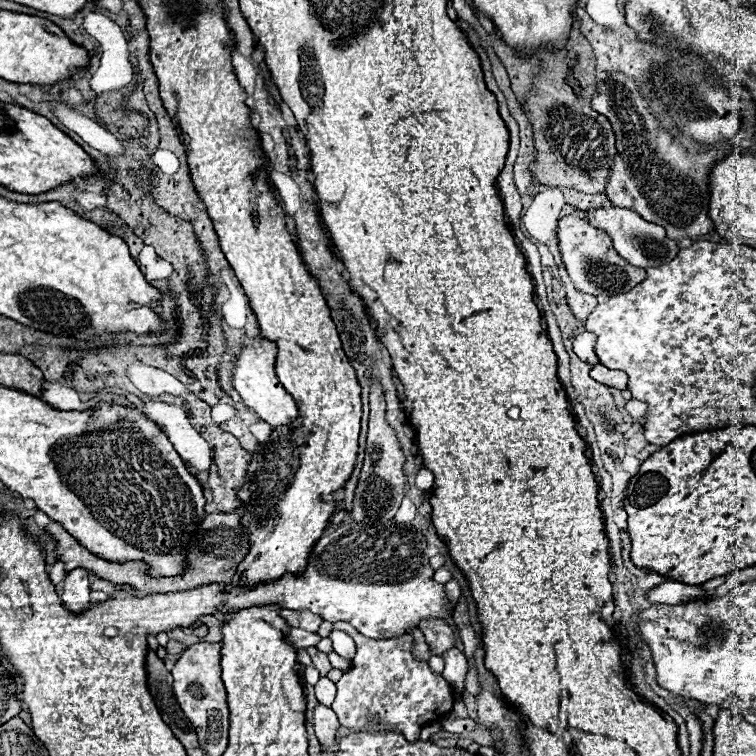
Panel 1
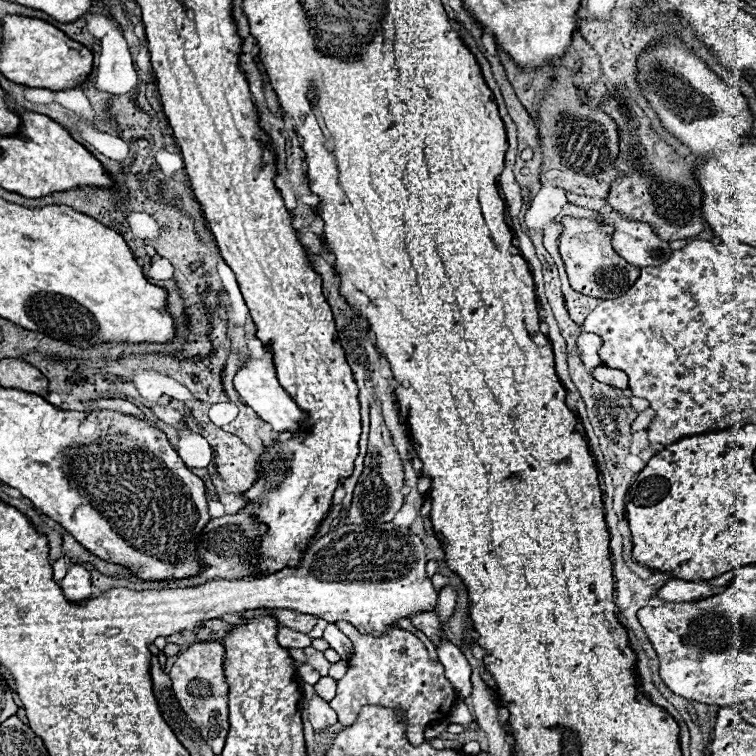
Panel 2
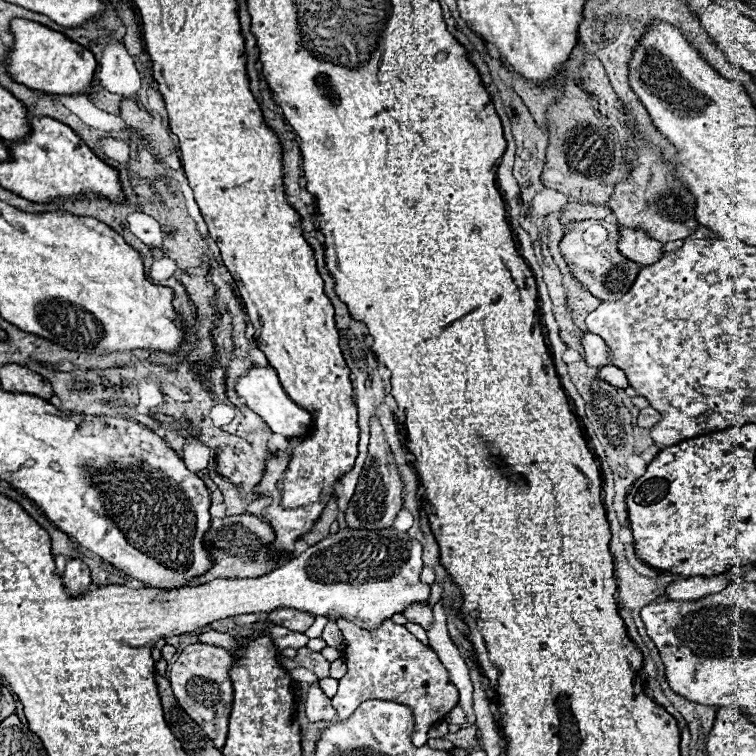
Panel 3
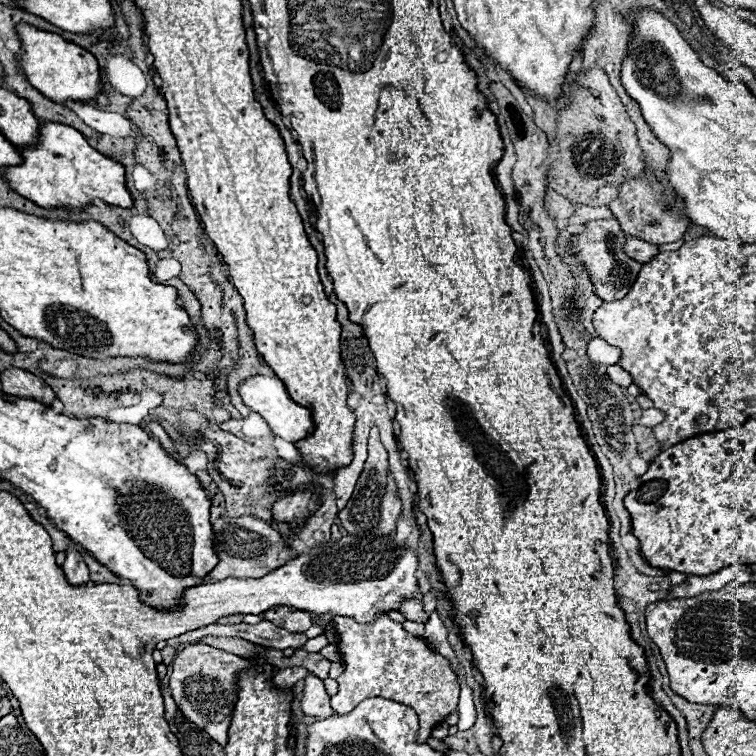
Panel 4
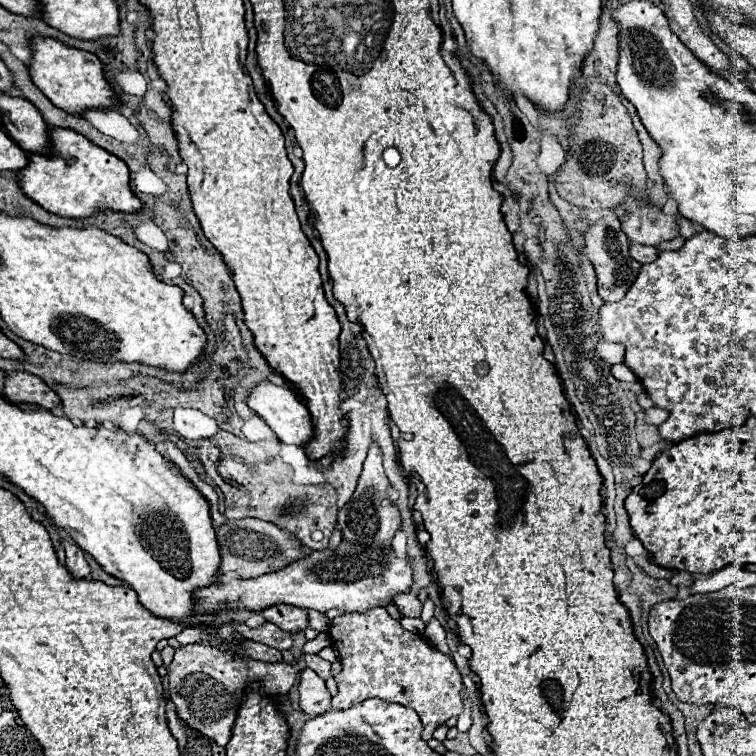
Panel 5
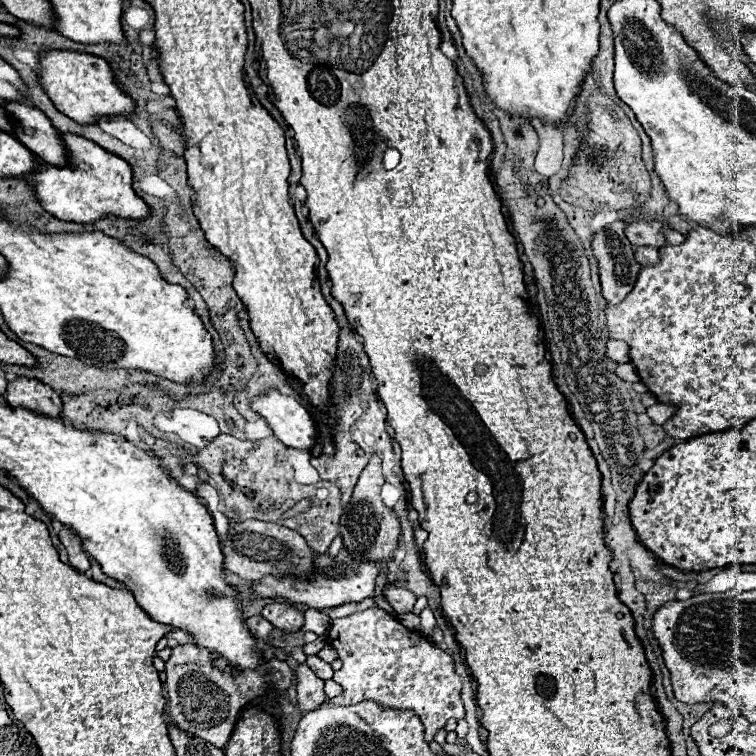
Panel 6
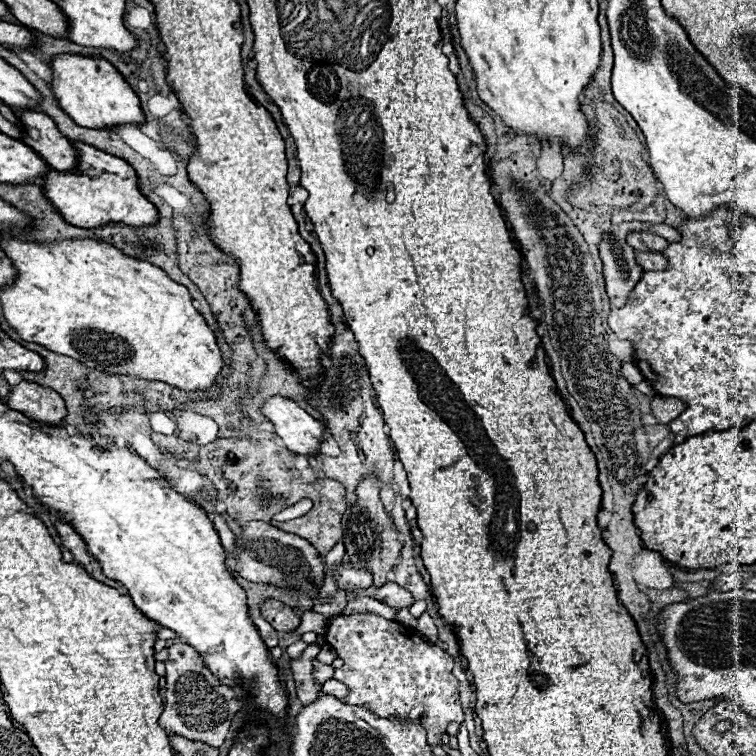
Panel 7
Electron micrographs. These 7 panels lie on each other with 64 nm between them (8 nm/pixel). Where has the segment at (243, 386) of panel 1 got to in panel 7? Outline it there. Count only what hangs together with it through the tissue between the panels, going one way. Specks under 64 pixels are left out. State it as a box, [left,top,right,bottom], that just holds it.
[262,396,326,456]

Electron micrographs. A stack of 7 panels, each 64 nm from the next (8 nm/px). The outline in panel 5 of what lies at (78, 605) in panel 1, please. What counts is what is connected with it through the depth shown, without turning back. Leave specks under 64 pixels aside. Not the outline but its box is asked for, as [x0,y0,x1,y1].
[62,536,90,578]

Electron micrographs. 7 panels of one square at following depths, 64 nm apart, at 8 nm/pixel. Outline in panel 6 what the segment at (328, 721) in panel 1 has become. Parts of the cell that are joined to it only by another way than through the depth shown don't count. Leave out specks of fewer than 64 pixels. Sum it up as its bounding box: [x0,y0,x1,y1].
[296,664,326,712]

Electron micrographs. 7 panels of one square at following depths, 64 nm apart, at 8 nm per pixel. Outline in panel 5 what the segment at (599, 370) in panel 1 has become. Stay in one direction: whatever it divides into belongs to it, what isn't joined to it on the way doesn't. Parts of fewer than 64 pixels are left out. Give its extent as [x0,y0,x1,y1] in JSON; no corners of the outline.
[612,364,638,382]

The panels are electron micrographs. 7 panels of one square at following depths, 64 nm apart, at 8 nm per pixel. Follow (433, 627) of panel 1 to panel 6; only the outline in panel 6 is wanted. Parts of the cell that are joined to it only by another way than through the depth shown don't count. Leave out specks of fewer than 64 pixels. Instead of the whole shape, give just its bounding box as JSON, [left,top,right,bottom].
[384,584,416,614]

